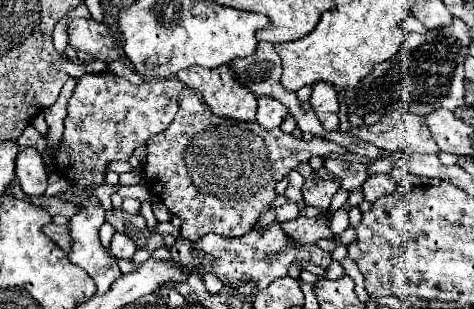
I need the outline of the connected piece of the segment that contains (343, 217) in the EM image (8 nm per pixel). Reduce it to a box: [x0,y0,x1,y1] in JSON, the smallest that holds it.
[329,208,349,236]

